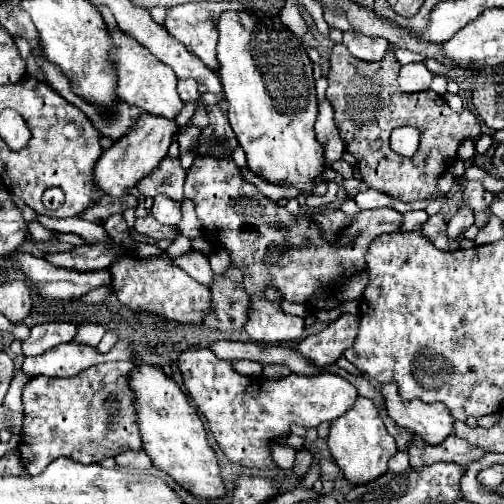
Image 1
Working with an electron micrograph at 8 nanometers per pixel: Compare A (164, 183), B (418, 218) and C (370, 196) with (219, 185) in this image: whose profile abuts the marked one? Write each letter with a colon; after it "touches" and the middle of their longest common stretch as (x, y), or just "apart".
A: touches (183, 184)
B: touches (400, 222)
C: touches (384, 206)

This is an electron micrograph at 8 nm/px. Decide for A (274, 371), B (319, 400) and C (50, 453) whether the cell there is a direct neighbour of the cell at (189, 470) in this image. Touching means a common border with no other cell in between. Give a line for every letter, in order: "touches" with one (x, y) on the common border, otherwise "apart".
A: apart
B: touches (199, 414)
C: touches (135, 405)

